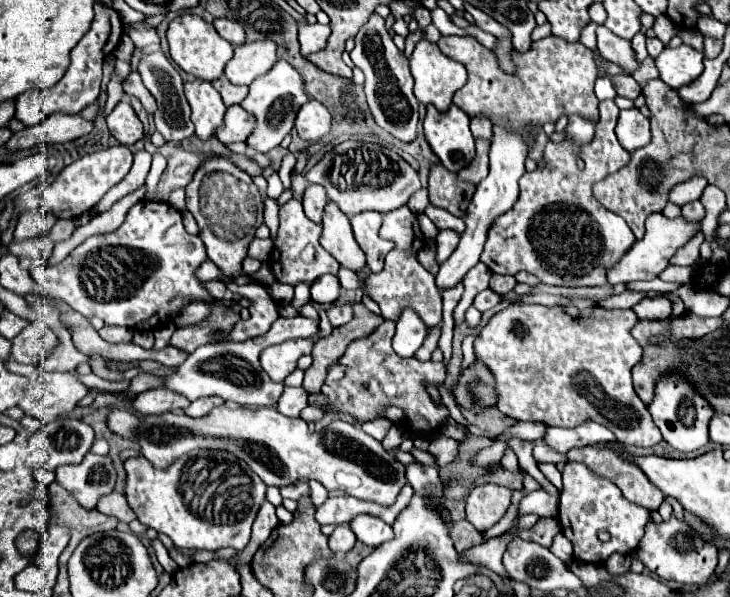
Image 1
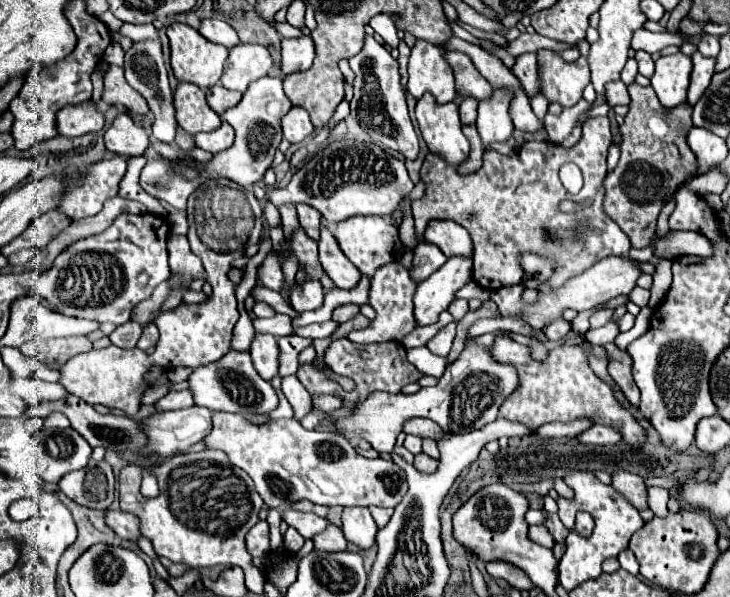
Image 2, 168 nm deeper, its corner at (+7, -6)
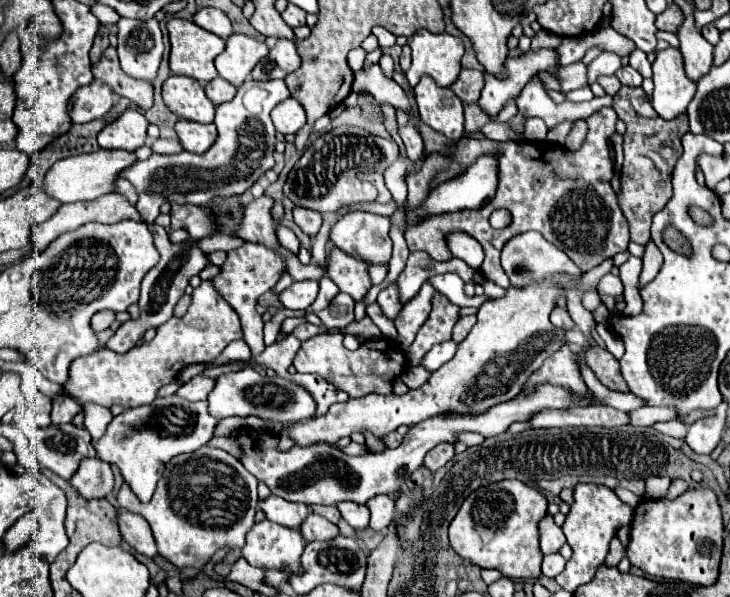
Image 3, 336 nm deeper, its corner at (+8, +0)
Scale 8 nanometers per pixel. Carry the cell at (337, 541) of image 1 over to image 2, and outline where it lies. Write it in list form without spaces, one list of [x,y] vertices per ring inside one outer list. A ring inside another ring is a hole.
[[[329,525],[329,529],[315,535],[313,543],[315,543],[317,551],[345,551],[347,549],[343,531],[337,525]]]

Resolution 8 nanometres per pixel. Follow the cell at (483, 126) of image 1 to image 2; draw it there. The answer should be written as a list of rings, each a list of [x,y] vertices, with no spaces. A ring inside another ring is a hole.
[[[467,97],[459,103],[459,113],[461,113],[461,123],[463,125],[475,125],[477,119],[477,101],[473,97]]]

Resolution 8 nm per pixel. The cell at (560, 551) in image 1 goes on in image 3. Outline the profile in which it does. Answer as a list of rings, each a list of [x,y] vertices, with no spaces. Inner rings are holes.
[[[504,479],[476,489],[462,503],[456,519],[450,523],[450,545],[464,559],[482,569],[496,569],[510,579],[540,577],[542,551],[538,523],[548,513],[546,493],[518,479]]]

